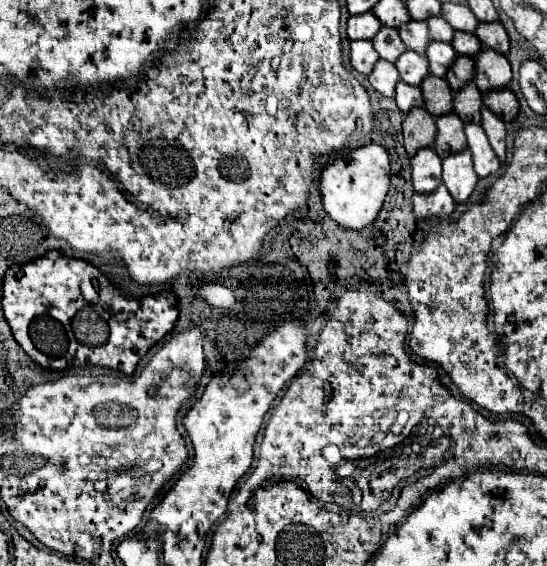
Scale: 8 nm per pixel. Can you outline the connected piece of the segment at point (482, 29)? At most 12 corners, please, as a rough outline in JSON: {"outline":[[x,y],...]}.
{"outline":[[479,23],[479,41],[503,55],[509,51],[505,27]]}

